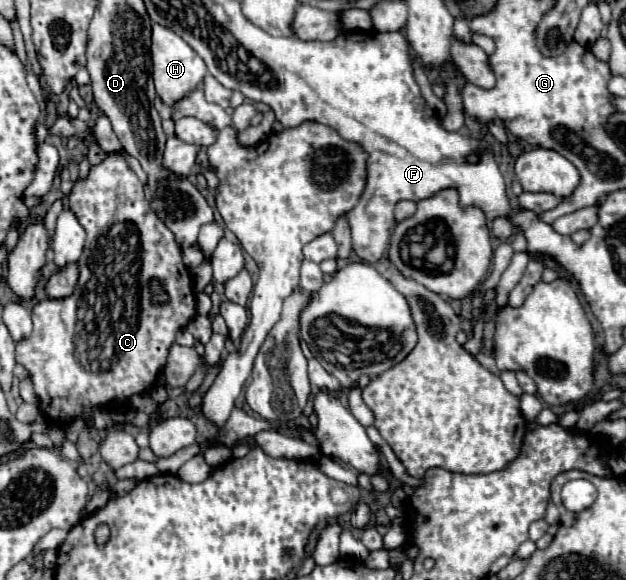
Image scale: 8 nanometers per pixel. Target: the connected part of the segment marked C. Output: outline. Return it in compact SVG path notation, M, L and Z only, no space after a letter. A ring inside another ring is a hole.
M111 154L99 166L91 166L87 180L79 180L73 186L69 208L87 232L85 250L79 258L79 284L69 298L37 302L33 308L33 334L17 344L17 362L29 370L39 408L53 420L49 424L59 428L77 420L85 408L117 408L133 394L149 392L167 362L175 334L195 316L191 270L183 264L181 248L173 232L159 220L155 210L151 210L143 194L143 184L123 156ZM153 276L159 278L169 292L169 304L165 306L157 306L149 300L147 282Z

